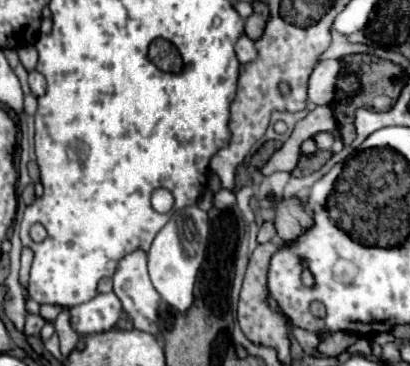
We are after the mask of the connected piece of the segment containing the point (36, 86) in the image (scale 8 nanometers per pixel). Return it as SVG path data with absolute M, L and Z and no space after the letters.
M31 71L31 73L29 73L29 87L31 87L31 93L33 93L35 97L45 95L45 89L47 89L45 77L43 77L39 71Z

